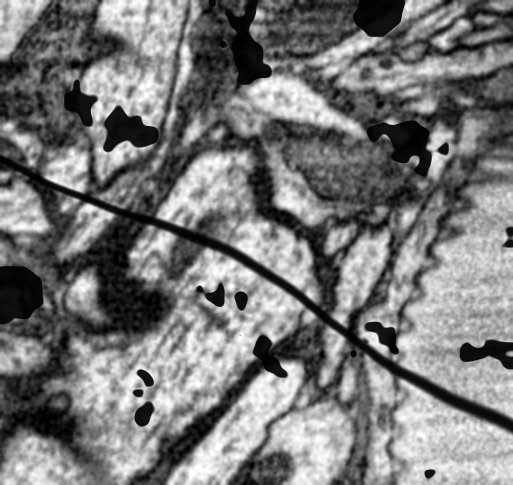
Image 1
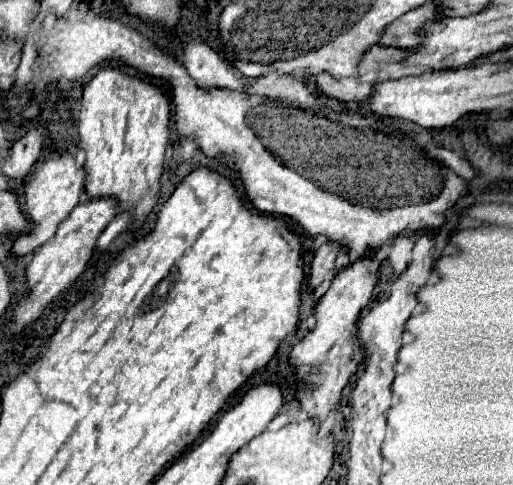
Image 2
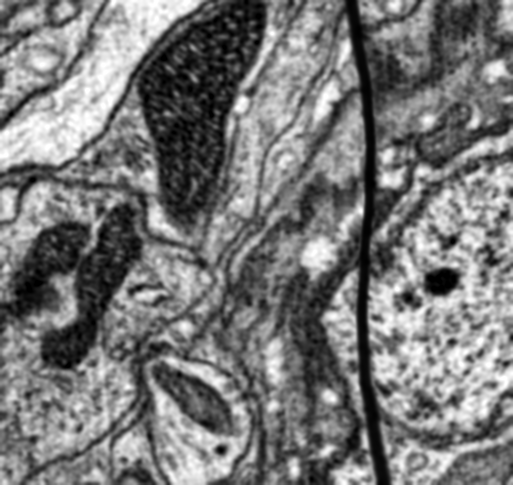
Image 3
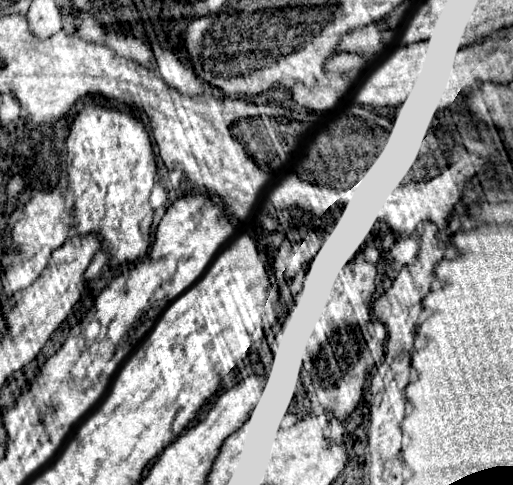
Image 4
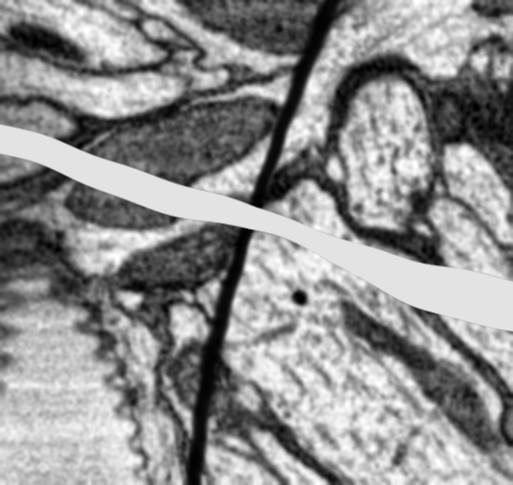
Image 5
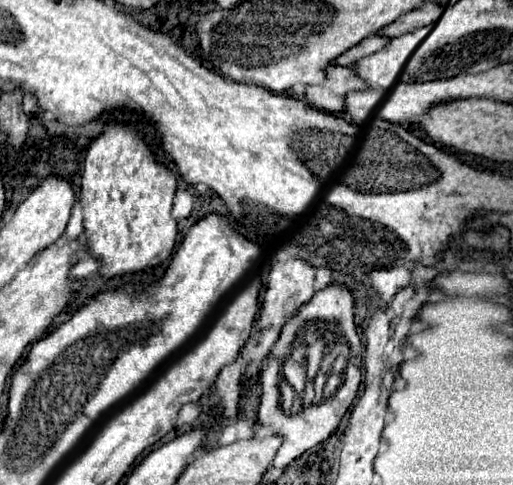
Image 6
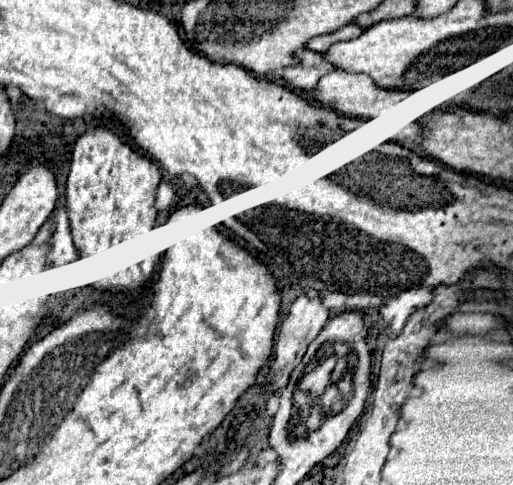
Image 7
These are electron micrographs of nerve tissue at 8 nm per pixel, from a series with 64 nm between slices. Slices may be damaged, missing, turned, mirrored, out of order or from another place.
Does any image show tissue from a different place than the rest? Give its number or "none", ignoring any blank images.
3

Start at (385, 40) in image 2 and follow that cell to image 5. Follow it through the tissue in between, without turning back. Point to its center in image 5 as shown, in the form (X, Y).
(157, 30)

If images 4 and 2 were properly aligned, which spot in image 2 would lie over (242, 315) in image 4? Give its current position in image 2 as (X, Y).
(263, 322)

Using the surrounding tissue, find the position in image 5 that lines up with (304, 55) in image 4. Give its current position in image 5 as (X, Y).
(204, 40)

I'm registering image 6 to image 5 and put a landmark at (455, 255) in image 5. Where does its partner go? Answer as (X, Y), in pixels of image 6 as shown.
(62, 286)

